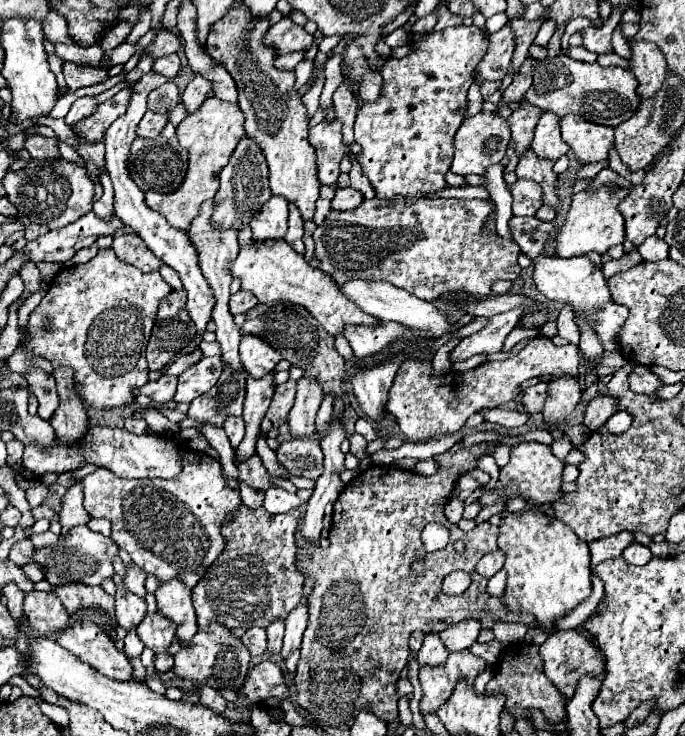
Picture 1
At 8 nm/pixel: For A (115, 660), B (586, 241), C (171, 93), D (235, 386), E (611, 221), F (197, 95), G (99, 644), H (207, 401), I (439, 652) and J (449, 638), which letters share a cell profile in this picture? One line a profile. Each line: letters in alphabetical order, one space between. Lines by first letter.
A G
B E
C
D H
F
I
J

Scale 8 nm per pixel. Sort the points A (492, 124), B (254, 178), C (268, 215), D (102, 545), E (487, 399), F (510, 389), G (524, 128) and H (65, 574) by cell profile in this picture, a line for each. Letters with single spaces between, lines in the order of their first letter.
A
B
C
D H
E F
G

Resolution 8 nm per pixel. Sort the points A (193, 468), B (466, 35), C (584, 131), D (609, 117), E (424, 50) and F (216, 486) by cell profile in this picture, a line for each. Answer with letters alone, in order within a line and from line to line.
A F
B E
C
D

